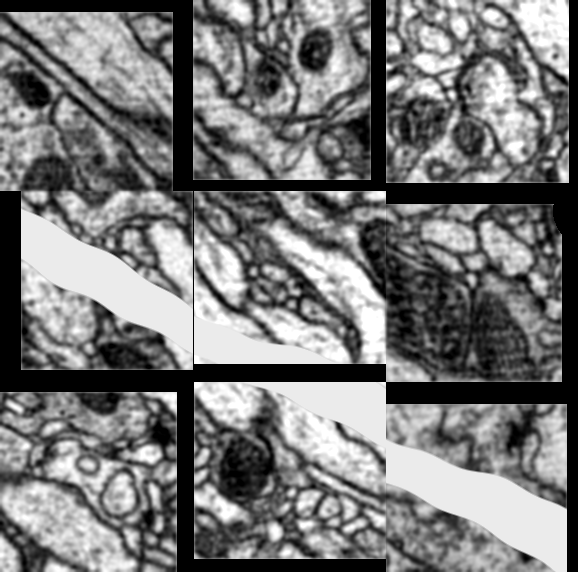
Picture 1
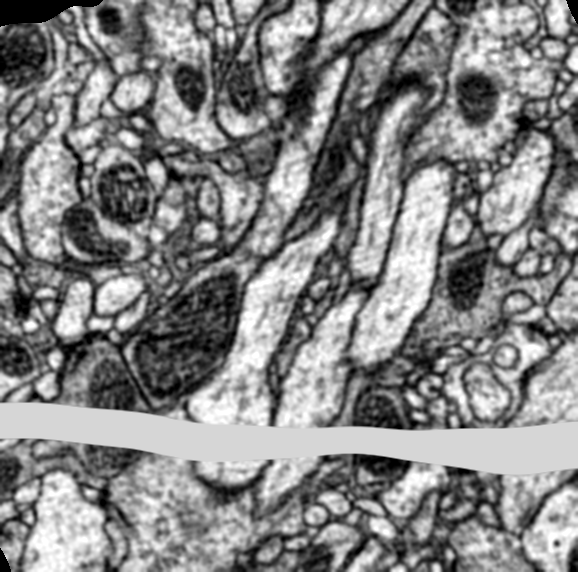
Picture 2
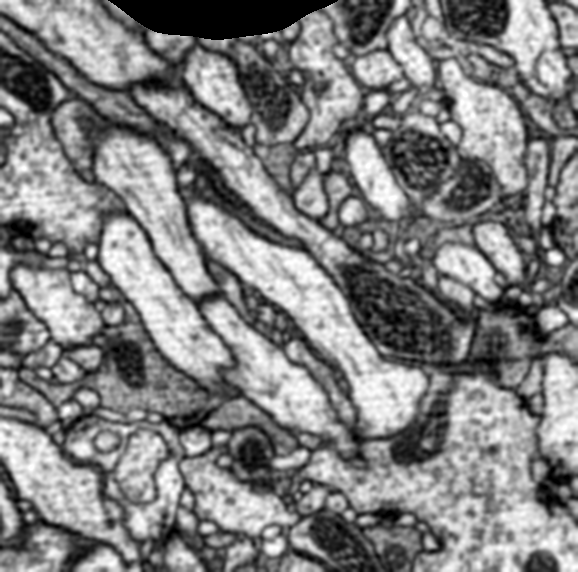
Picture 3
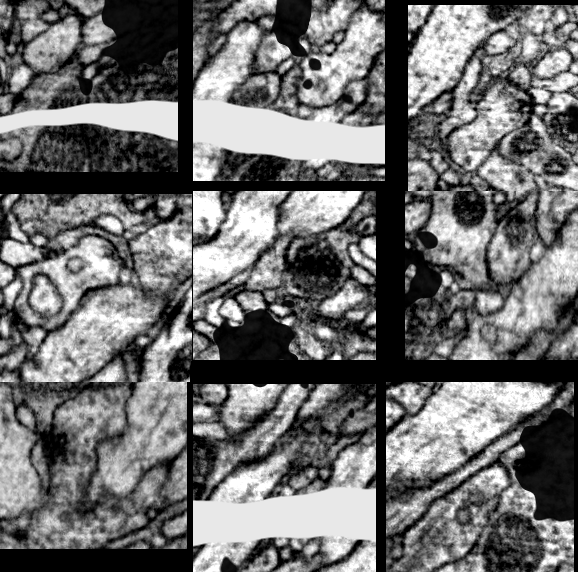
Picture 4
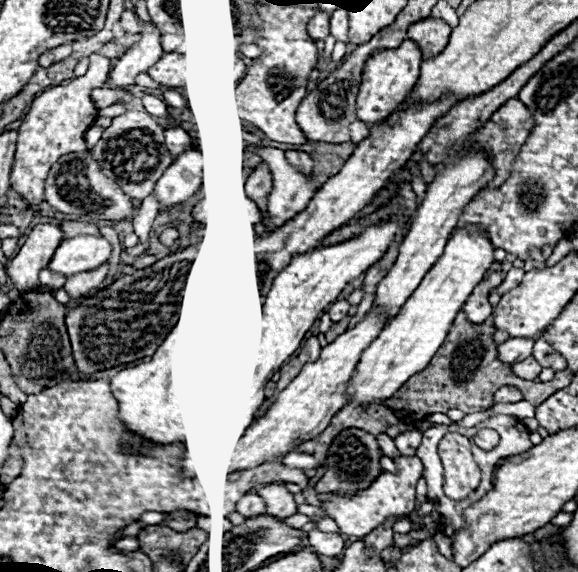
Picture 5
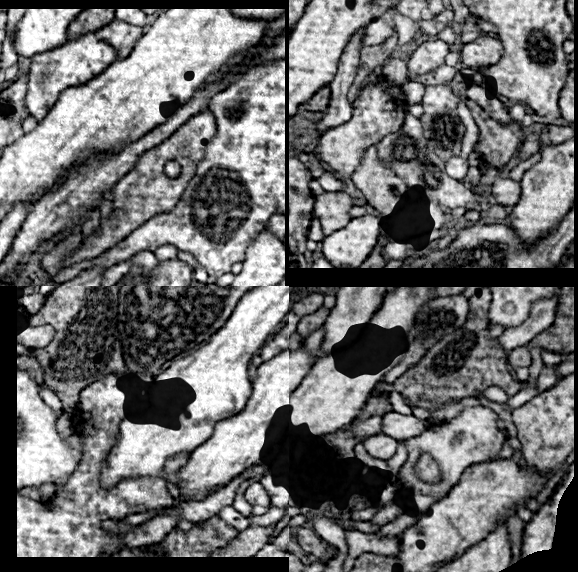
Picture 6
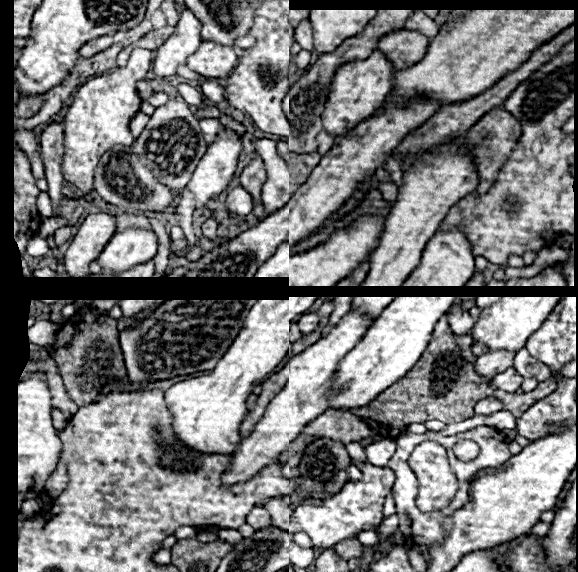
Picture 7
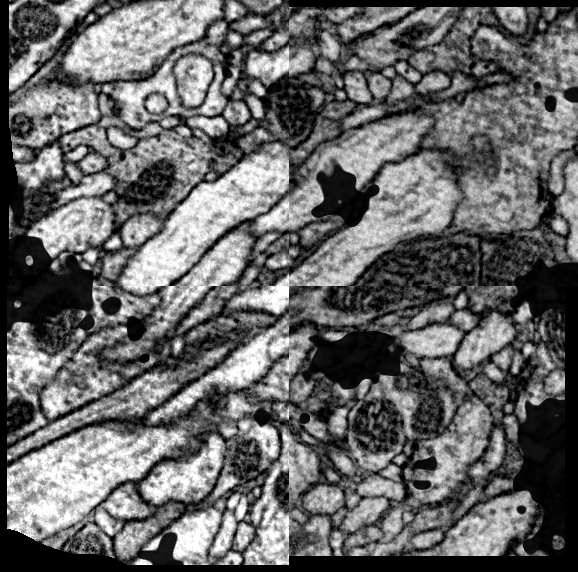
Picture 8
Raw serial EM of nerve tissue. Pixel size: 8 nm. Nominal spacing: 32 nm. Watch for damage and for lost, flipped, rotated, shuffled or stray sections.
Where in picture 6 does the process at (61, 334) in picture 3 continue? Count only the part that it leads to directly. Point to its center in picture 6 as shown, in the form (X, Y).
(267, 262)

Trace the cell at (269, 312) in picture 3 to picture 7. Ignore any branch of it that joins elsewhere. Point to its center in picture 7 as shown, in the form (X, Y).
(309, 322)

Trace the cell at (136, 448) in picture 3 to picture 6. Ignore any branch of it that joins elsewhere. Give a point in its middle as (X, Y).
(428, 470)

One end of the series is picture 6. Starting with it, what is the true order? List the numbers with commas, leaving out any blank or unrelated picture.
6, 4, 1, 8, 2, 5, 7, 3

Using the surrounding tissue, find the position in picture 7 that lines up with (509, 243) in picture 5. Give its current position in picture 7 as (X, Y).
(489, 253)

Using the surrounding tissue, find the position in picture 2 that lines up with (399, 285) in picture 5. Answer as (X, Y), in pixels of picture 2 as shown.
(372, 246)

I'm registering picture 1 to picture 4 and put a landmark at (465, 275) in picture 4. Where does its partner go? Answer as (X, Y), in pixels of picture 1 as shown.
(318, 105)

